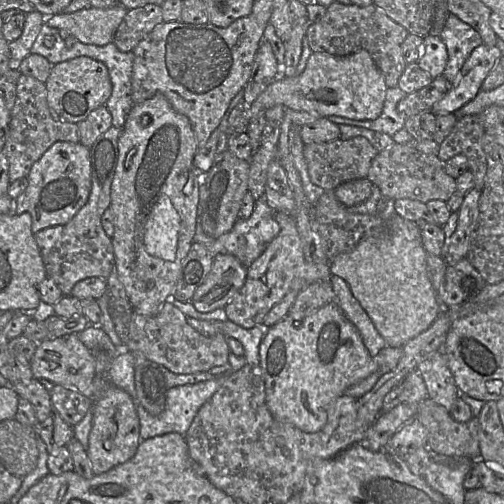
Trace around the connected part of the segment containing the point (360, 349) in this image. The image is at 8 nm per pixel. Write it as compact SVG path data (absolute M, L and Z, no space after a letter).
M330 302L300 325L295 325L288 316L270 326L259 346L259 366L265 385L267 407L280 422L291 424L303 432L320 431L327 422L329 406L351 386L379 370L375 357L365 348L356 327L347 319L336 302Z

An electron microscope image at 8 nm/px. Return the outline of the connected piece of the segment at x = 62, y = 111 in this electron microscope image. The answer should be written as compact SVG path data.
M87 56L55 64L45 85L47 103L53 117L76 124L85 120L93 110L105 106L112 93L112 84L105 64Z

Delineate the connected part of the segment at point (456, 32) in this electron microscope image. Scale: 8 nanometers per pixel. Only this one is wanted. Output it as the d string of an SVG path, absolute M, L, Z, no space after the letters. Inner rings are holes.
M452 14L447 17L438 37L445 44L448 53L448 61L442 76L451 84L459 76L472 51L483 41L474 28Z

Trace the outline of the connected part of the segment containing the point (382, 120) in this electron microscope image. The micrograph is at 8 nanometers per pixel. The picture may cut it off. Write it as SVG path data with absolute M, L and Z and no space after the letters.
M398 87L388 88L382 113L375 120L358 121L340 116L328 116L325 118L337 125L361 127L393 136L397 131L404 128L407 119L402 117L397 110L398 103L405 96L406 93Z

